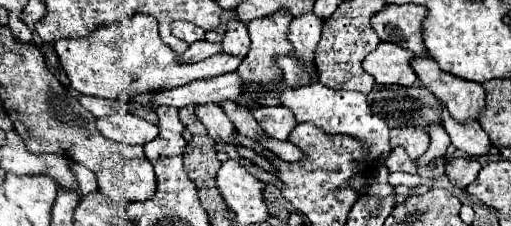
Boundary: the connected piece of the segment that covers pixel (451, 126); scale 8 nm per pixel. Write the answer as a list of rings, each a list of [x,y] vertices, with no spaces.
[[[442,110],[442,126],[446,128],[446,132],[452,138],[452,144],[468,154],[468,156],[484,156],[488,154],[490,138],[488,134],[482,130],[482,126],[478,124],[478,120],[474,122],[456,122],[448,110]]]

